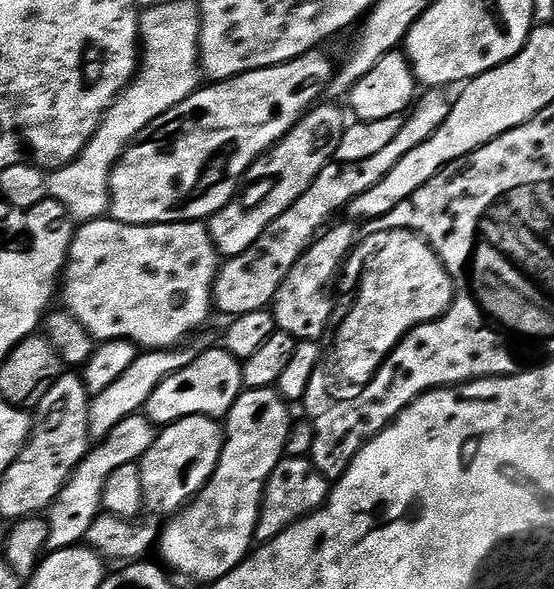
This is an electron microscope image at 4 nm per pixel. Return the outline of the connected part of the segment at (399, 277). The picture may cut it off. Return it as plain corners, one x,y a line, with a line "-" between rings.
397,229
394,233
385,234
384,240
386,240
386,242
379,247
378,254
370,261
370,266
363,271
362,282
358,285
358,298
355,299
354,306
347,311
346,318
339,323
338,334
334,337
334,369
338,372
339,379
346,385
355,385
355,387
367,385
376,375
376,371
386,362
387,355
406,338
406,334
412,332
417,325
427,325
428,322
437,321
439,317
443,317
454,301
454,284
448,275
448,271
444,267
444,263
439,260
434,248
432,248
419,233
413,233
407,229

